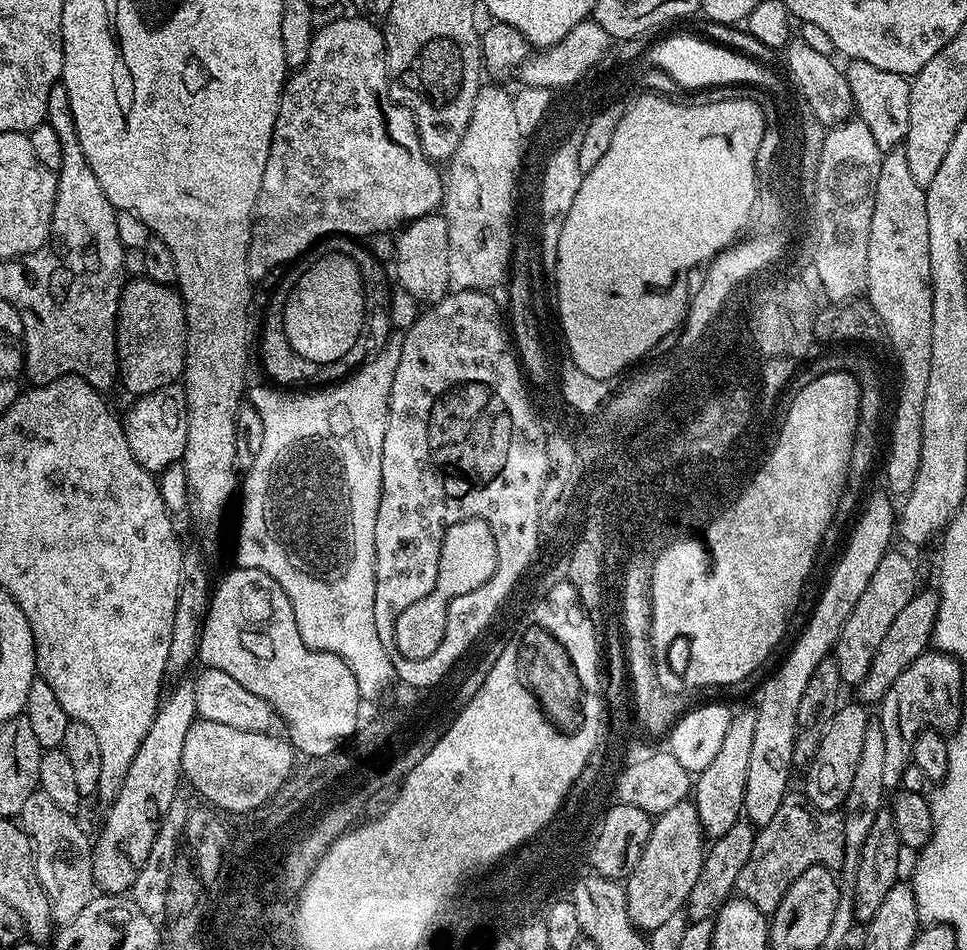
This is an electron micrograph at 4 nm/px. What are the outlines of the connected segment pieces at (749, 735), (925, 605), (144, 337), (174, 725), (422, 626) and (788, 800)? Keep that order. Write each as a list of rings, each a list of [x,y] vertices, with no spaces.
[[[733,711],[730,727],[726,729],[717,756],[710,761],[710,766],[706,766],[706,770],[702,770],[695,777],[694,803],[705,837],[715,838],[726,834],[726,830],[730,830],[734,822],[742,819],[746,798],[746,773],[750,770],[750,749],[754,743],[755,721],[755,711]]]
[[[917,591],[914,598],[910,598],[910,602],[906,602],[898,618],[894,618],[890,630],[886,630],[886,638],[882,638],[882,646],[878,646],[878,654],[874,656],[874,662],[870,662],[870,670],[866,674],[866,678],[855,685],[855,699],[865,706],[879,705],[884,695],[890,690],[890,686],[894,686],[894,682],[898,678],[898,674],[902,674],[902,670],[906,670],[917,660],[924,652],[929,651],[930,645],[933,643],[932,631],[936,625],[938,618],[938,606],[940,605],[939,591],[924,592]]]
[[[132,278],[120,290],[120,309],[116,315],[116,355],[118,372],[122,384],[133,392],[133,397],[148,396],[159,388],[167,388],[181,379],[184,371],[184,349],[186,347],[186,325],[184,302],[175,287],[159,284],[147,278]]]
[[[181,679],[177,684],[156,712],[155,720],[127,770],[120,793],[111,801],[109,808],[112,809],[104,829],[92,845],[92,882],[101,893],[124,894],[129,891],[148,858],[164,814],[180,790],[182,749],[186,733],[197,719],[197,694],[191,679]]]
[[[460,516],[445,529],[446,536],[439,550],[438,575],[426,598],[418,598],[413,605],[399,612],[395,618],[395,645],[400,656],[417,661],[436,652],[446,628],[447,609],[458,596],[478,590],[497,569],[497,547],[490,532],[492,524],[484,516]]]
[[[789,794],[785,796],[782,806],[778,806],[778,814],[770,818],[770,822],[759,825],[754,850],[750,850],[750,862],[738,874],[736,892],[743,899],[749,900],[758,910],[766,914],[776,911],[776,907],[782,902],[784,895],[810,866],[822,865],[824,868],[839,869],[844,862],[844,821],[836,812],[822,812],[819,808],[807,803],[803,795]]]

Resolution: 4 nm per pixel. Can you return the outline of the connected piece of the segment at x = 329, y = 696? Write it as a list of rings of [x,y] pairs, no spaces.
[[[236,566],[233,569],[221,582],[219,580],[209,597],[203,636],[200,639],[199,661],[205,667],[229,674],[230,678],[241,683],[246,690],[266,701],[277,717],[286,722],[290,730],[289,743],[303,757],[322,757],[339,751],[360,725],[358,718],[362,697],[349,664],[341,656],[314,651],[306,646],[301,634],[298,633],[293,606],[286,592],[274,578],[257,568]]]

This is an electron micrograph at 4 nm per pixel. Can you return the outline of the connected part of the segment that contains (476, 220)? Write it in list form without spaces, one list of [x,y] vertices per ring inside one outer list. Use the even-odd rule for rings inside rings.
[[[488,82],[483,85],[474,102],[474,110],[470,114],[470,122],[458,142],[451,159],[446,162],[446,179],[444,180],[444,199],[442,201],[442,215],[444,221],[448,223],[448,282],[456,290],[496,290],[505,283],[510,272],[510,265],[514,255],[514,219],[512,211],[516,208],[516,175],[522,172],[522,162],[520,166],[520,116],[516,113],[516,104],[512,101],[512,96],[507,92],[507,87],[497,86]]]

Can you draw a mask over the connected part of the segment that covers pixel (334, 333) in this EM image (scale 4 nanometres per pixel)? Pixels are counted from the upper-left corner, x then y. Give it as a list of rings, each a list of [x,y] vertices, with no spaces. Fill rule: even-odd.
[[[351,255],[322,257],[313,268],[301,274],[300,280],[298,276],[288,296],[284,325],[290,346],[314,366],[335,364],[346,350],[357,347],[360,327],[366,321],[365,295],[365,281],[360,279],[360,271]]]

